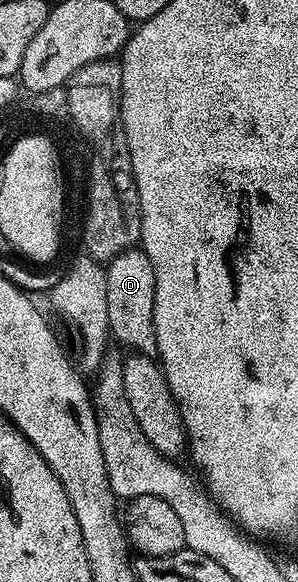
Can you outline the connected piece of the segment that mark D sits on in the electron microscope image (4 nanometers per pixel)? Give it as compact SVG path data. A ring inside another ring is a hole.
M133 247L107 262L106 271L107 321L113 340L122 343L131 352L155 356L157 336L154 335L153 317L157 279L151 259L144 253L143 248Z

